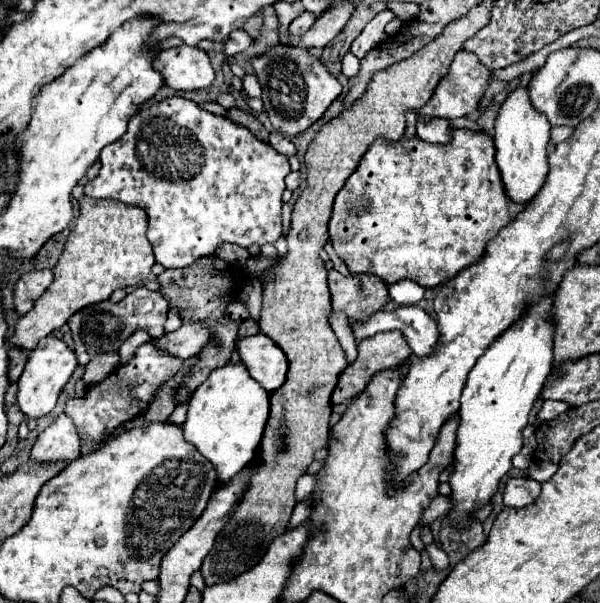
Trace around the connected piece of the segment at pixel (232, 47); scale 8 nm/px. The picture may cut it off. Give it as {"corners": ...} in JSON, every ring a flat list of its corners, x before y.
{"corners":[[233,30,233,32,229,34,229,40,227,40,225,46,223,46,223,54,225,54,227,58,233,58,235,54,243,52,245,48,249,48,251,42,253,42,253,38,251,38,245,30]]}

